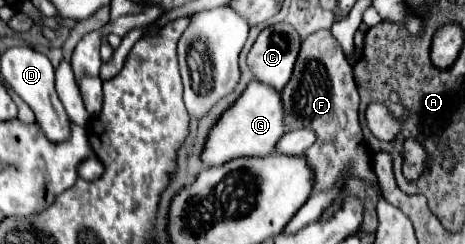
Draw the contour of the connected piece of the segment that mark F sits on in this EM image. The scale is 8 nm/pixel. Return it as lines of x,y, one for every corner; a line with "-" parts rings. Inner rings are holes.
321,29
303,41
299,59
295,63
293,77
287,83
287,87
283,89
283,109
287,115
287,129
311,127
317,133
317,141
305,153
305,157
315,173
315,189
331,187
331,183
335,183
335,179
339,179
339,171
343,171
343,167
355,167
355,177
361,177
367,181
377,181
377,177
371,169
371,157
367,153
367,145
363,143
363,133
361,133
361,125
359,125
359,93
357,93
357,87
353,81
353,69
347,63
339,41
331,35
329,29

